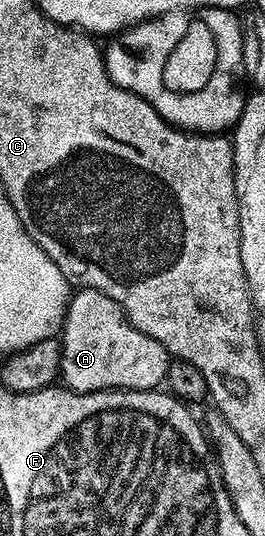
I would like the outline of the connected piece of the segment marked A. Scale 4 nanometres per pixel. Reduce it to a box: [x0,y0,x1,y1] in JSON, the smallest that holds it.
[59,289,171,394]

